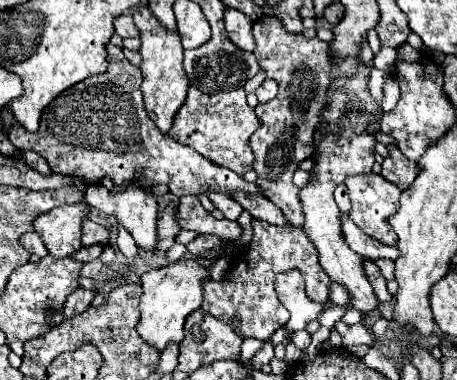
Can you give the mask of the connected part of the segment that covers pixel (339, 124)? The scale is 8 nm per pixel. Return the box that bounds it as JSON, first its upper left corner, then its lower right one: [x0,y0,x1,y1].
[302,65,380,313]

